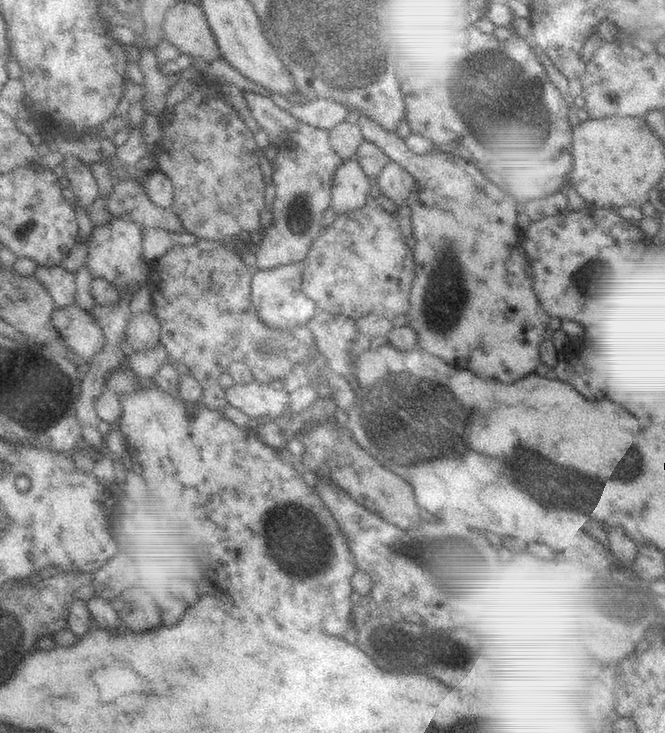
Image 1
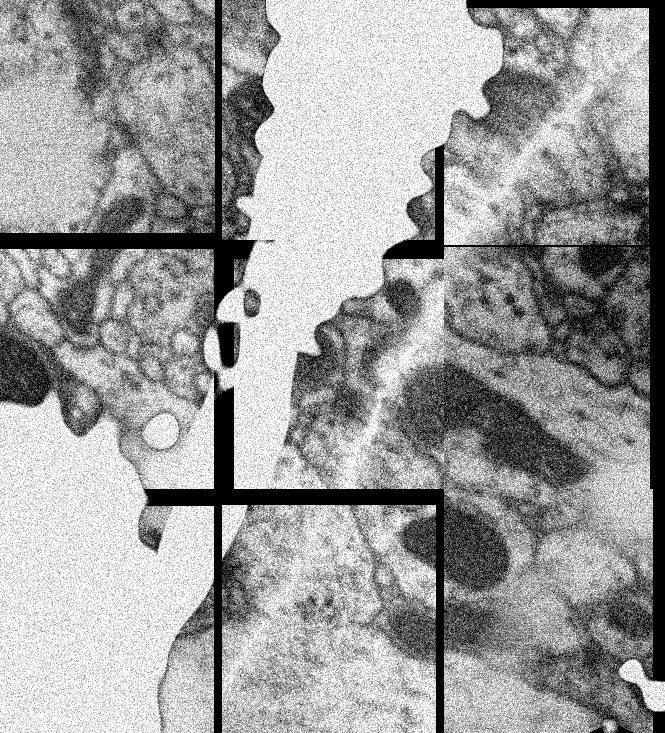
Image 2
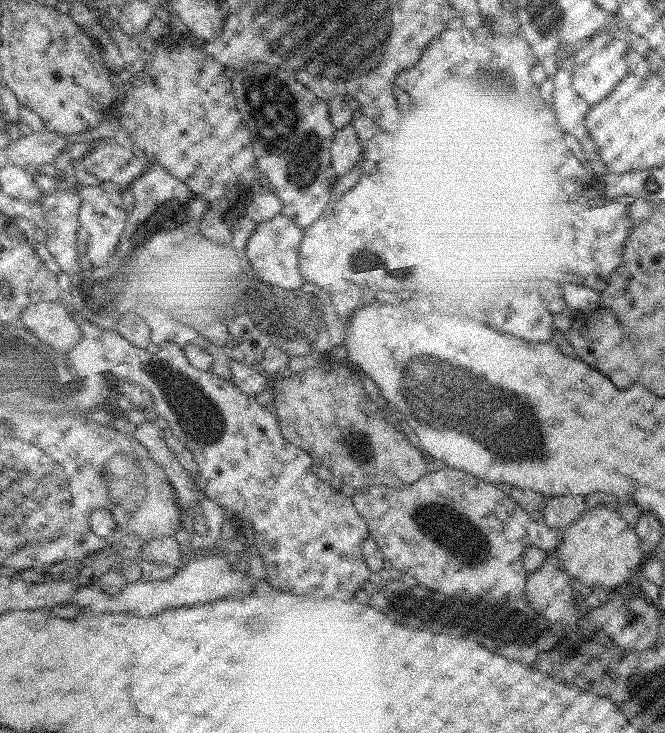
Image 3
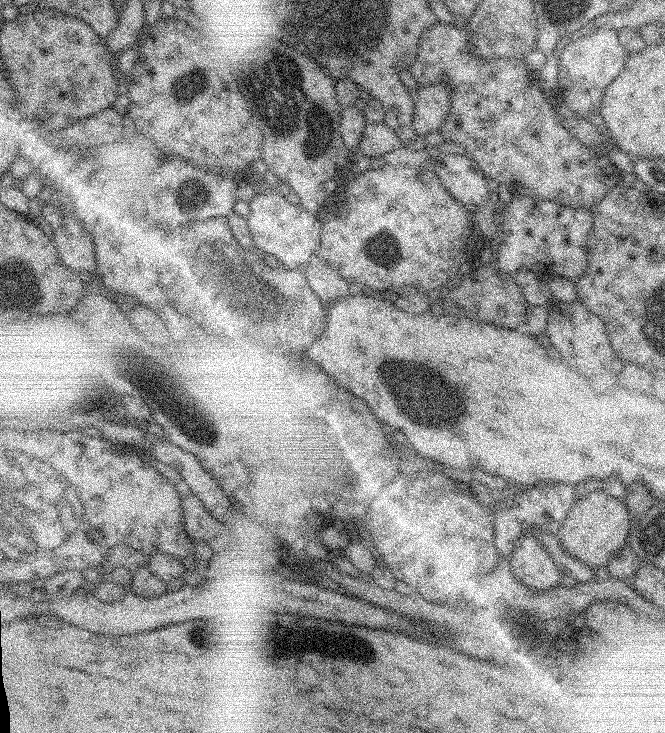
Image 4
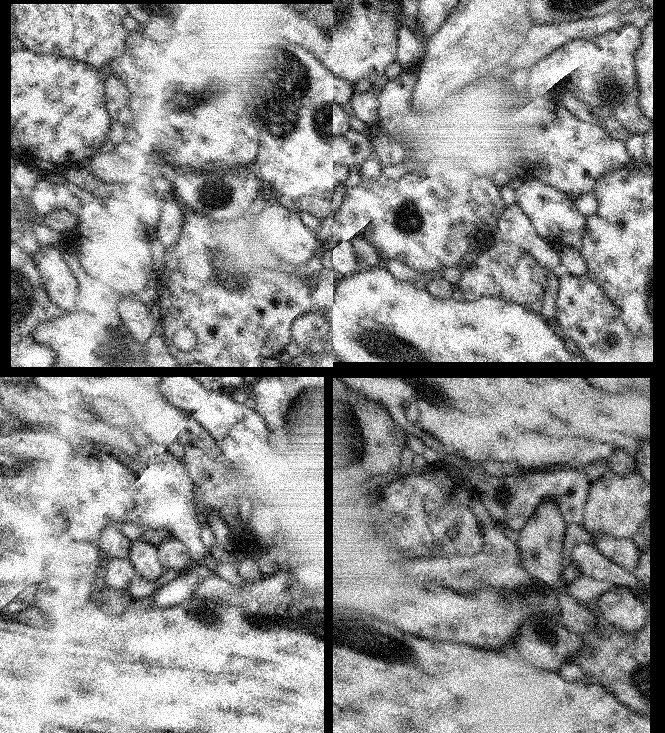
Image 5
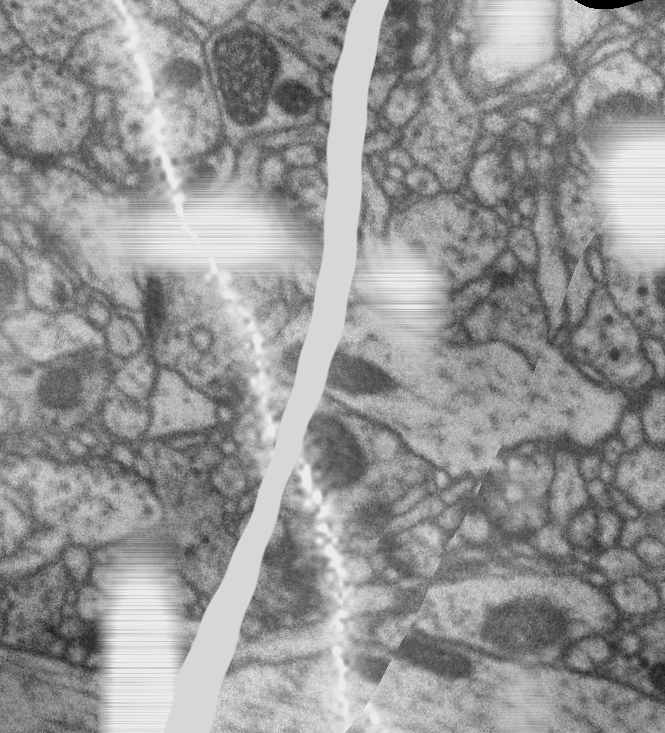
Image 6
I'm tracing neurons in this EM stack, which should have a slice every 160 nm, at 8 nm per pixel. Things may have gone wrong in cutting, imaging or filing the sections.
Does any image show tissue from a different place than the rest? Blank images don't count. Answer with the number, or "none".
none

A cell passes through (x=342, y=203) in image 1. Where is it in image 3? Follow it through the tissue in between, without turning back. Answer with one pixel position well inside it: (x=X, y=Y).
(x=346, y=149)

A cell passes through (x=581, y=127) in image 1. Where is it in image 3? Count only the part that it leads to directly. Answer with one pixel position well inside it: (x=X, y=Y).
(x=638, y=127)

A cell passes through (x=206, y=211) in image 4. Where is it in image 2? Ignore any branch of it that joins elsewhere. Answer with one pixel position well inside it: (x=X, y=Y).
(x=81, y=301)

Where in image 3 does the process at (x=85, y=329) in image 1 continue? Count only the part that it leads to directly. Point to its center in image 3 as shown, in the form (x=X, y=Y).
(x=50, y=321)

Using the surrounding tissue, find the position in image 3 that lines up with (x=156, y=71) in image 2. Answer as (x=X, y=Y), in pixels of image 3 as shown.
(x=178, y=87)

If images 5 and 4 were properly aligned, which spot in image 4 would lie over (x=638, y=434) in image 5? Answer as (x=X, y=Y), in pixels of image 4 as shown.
(x=629, y=441)

